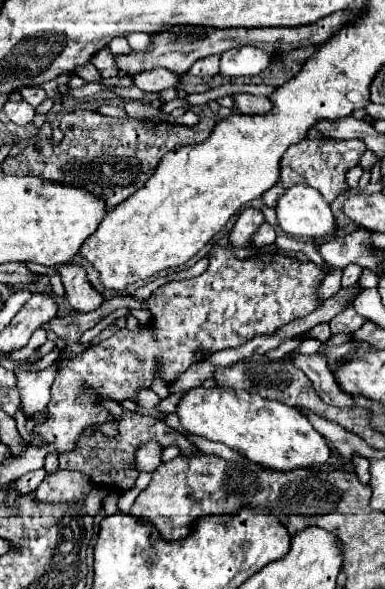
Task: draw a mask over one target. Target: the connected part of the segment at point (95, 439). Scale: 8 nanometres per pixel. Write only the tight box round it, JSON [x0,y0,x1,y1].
[59,400,195,490]

